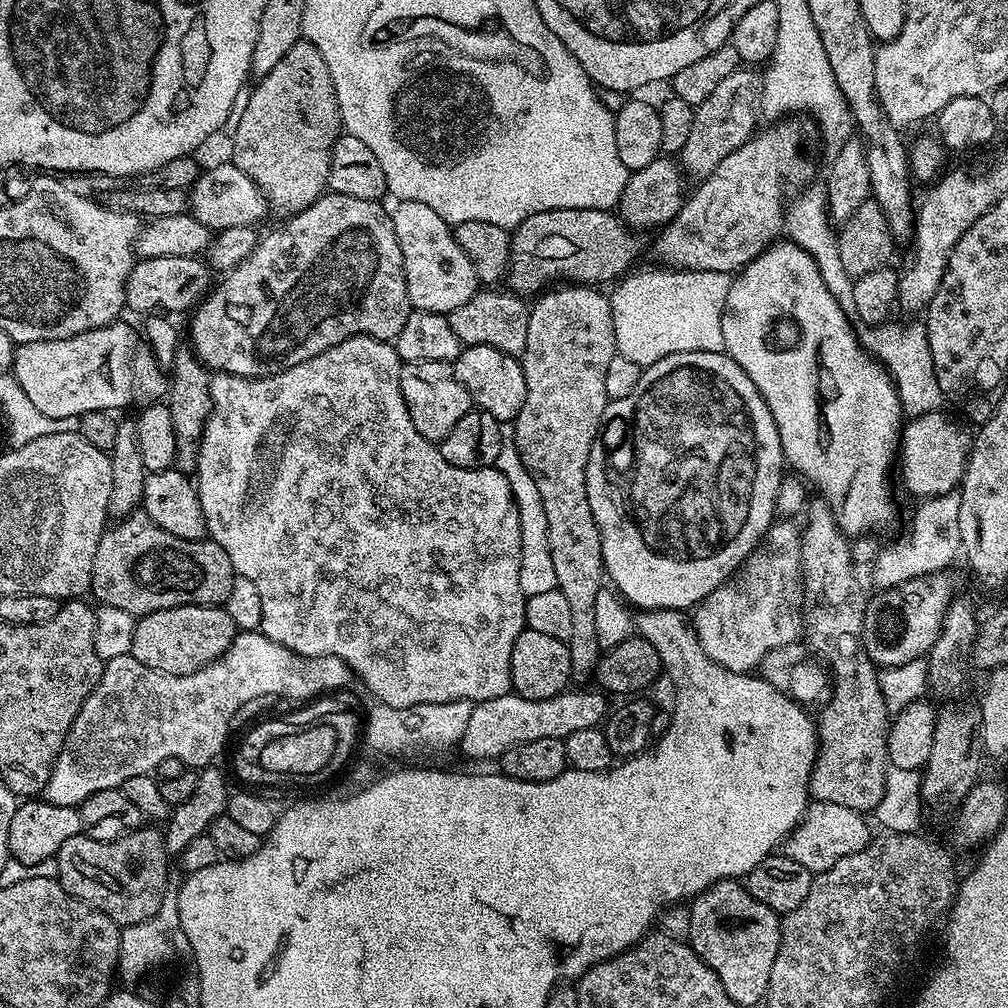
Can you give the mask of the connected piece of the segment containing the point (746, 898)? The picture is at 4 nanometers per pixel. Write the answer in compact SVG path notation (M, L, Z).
M739 879L719 880L705 892L699 892L688 908L690 930L686 937L702 962L714 970L722 990L730 994L737 1006L759 1005L770 982L770 966L778 958L781 917L770 906L762 906L748 893Z

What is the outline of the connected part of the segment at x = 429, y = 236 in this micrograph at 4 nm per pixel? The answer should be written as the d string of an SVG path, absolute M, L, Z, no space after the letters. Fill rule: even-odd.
M399 201L390 215L394 234L400 239L402 262L406 274L406 290L413 309L447 314L458 310L478 290L476 271L458 246L453 229L430 206L422 202Z

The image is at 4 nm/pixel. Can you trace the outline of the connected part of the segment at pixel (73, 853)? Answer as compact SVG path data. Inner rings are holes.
M156 826L134 828L124 836L118 837L117 840L103 842L89 840L87 836L81 834L67 840L62 850L55 855L61 886L71 896L98 909L121 926L146 922L146 918L154 918L154 914L158 914L158 906L162 906L164 891L168 889L170 883L168 859L170 859L170 853L164 846L164 833Z

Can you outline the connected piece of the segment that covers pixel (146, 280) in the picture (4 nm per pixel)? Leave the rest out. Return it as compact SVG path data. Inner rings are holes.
M194 256L149 260L140 258L133 263L128 275L124 287L124 302L129 309L133 308L139 314L155 313L157 310L164 314L187 313L208 296L213 284L213 273L203 259Z

